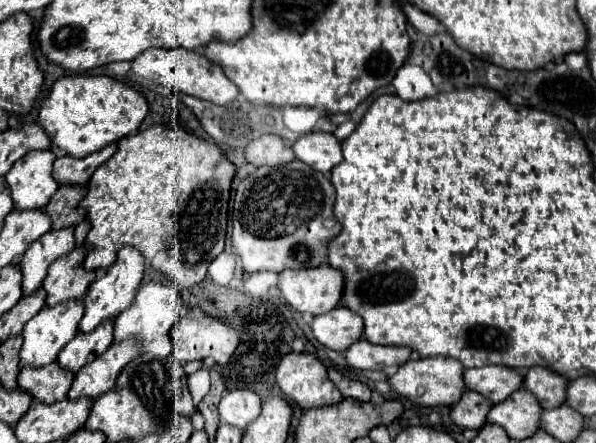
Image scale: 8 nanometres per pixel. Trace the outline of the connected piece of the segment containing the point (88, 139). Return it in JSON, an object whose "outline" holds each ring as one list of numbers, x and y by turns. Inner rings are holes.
{"outline":[[75,74,53,82,47,98,41,102,37,122,45,128,55,148,73,156,85,156,135,132,145,114,147,100,135,88,109,76]]}

